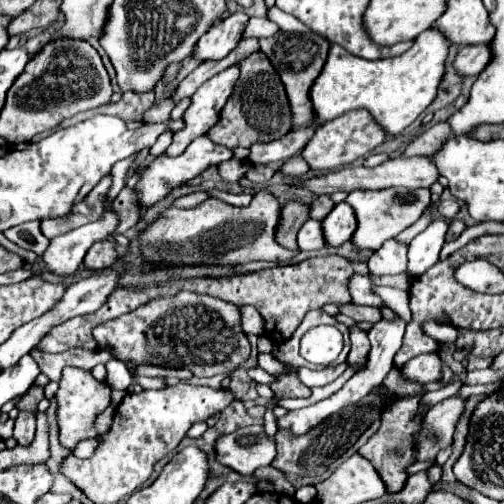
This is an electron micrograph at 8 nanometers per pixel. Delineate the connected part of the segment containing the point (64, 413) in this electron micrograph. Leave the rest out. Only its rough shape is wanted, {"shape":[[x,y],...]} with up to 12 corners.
{"shape":[[66,368],[56,392],[60,442],[94,438],[110,388]]}

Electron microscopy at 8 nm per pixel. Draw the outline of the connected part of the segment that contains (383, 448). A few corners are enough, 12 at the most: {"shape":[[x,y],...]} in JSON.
{"shape":[[422,396],[384,402],[378,432],[358,450],[398,492],[414,462],[412,416]]}

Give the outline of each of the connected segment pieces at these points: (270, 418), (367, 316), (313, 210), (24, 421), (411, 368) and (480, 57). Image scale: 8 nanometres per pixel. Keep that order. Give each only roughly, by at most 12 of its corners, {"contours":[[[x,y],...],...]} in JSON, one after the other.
{"contours":[[[268,404],[264,416],[264,432],[274,440],[276,416],[272,414],[272,404]],[[358,304],[338,306],[340,312],[350,316],[356,323],[375,323],[382,318],[375,307]],[[318,196],[310,204],[310,218],[324,220],[334,202]],[[20,412],[14,438],[20,446],[30,444],[36,430],[36,418]],[[418,356],[402,366],[402,376],[422,385],[441,379],[440,358]],[[484,44],[462,46],[454,70],[462,78],[478,76],[490,60]]]}

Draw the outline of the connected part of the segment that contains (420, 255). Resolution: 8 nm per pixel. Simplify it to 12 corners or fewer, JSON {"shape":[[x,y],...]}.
{"shape":[[434,220],[408,248],[410,276],[438,262],[450,222]]}

